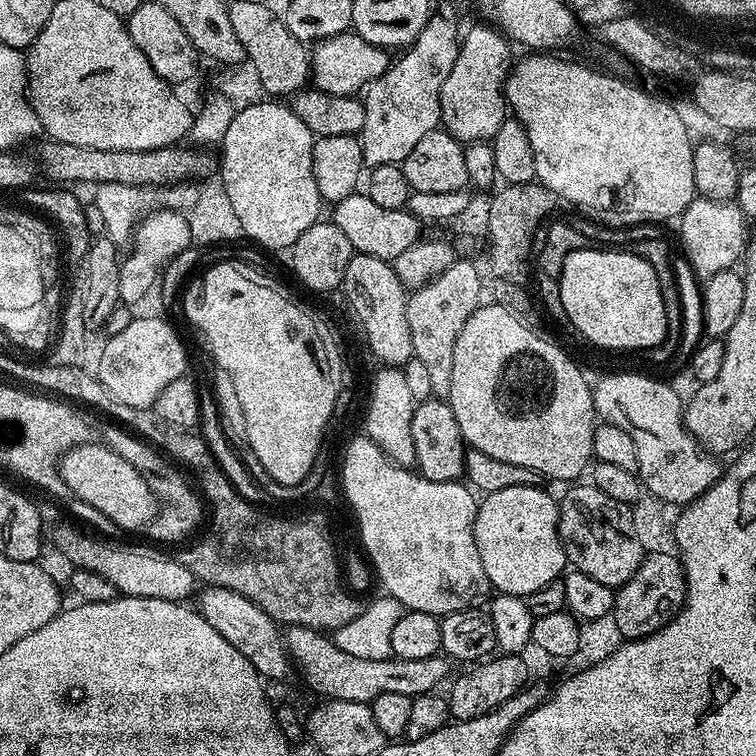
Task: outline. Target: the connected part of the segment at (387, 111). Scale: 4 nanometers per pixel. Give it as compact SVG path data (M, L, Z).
M450 5L440 8L444 16L429 15L426 26L411 46L403 49L400 56L389 63L378 79L372 81L363 93L366 122L358 139L362 146L365 165L376 168L383 164L403 165L404 159L422 142L430 130L441 127L440 95L442 82L446 82L454 62L458 62L458 50L462 28L456 25L456 12Z

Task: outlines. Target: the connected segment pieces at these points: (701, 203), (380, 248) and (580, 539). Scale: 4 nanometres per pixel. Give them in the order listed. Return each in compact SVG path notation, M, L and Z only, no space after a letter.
M697 198L686 206L678 218L682 255L688 260L693 274L700 282L709 280L727 268L736 268L745 253L749 229L742 210L732 200L707 200Z
M360 190L335 201L331 208L330 222L334 226L338 226L338 230L342 230L342 234L346 234L353 253L370 254L374 258L382 258L391 262L398 258L398 254L410 250L410 246L414 246L422 236L422 232L420 232L422 221L412 212L404 208L387 209L378 206L372 198Z
M580 482L558 500L558 532L567 563L575 571L590 574L602 586L618 589L638 570L646 551L639 544L632 521L633 509L602 494L591 482Z

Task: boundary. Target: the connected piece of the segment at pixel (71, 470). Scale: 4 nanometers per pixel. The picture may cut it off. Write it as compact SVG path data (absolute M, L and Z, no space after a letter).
M89 442L72 448L66 455L60 458L58 465L60 477L69 493L76 500L86 502L94 506L110 522L114 522L122 530L128 528L147 529L154 517L156 517L156 496L150 490L150 486L142 478L140 471L126 458L122 458L113 448L103 442Z

